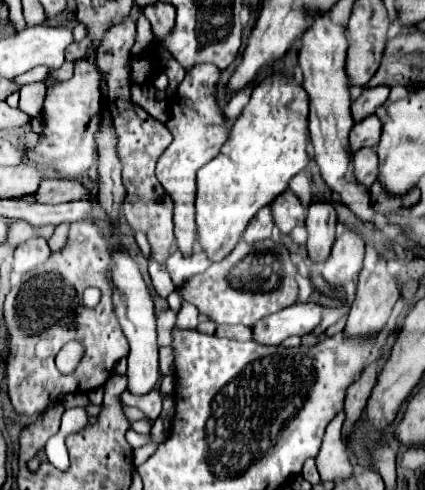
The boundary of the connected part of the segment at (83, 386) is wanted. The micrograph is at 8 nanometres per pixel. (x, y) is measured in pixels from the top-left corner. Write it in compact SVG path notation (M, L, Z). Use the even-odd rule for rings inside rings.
M92 220L74 222L70 224L70 238L66 248L62 248L60 252L54 252L44 266L38 266L36 270L28 272L22 278L22 284L14 286L8 292L4 300L4 320L8 328L8 342L10 342L10 352L6 358L6 382L8 382L8 396L18 414L34 418L34 416L40 416L44 408L58 404L62 394L88 394L104 386L104 382L112 376L116 362L128 354L128 340L116 320L116 312L112 310L112 282L108 278L110 262L112 262L112 248L106 236L100 232L100 228ZM90 286L96 286L102 292L102 298L96 308L80 306L82 292ZM72 340L84 346L84 356L78 362L76 370L66 376L56 370L54 356L64 344Z

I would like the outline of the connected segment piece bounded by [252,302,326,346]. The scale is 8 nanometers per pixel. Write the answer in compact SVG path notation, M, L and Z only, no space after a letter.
M314 302L288 306L282 312L266 316L260 324L254 324L254 340L272 346L280 344L288 336L306 336L322 322L324 312L326 308Z

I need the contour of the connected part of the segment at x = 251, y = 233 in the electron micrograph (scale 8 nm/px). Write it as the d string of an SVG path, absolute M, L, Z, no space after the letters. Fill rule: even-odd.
M270 206L262 208L248 224L246 232L244 232L244 240L248 244L254 244L258 240L264 240L264 238L270 238L272 236L272 228L274 228L274 218L272 218L272 212L270 212Z

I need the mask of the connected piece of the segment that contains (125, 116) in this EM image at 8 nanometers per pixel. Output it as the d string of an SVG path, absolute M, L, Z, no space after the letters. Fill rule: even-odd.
M128 16L124 20L110 24L108 32L104 32L104 40L96 50L96 66L108 74L108 110L112 114L112 126L116 128L118 144L116 152L122 162L122 184L126 188L126 198L122 204L122 214L132 230L144 232L152 246L152 258L160 264L166 262L170 254L170 246L174 242L174 224L172 224L172 198L164 192L160 182L154 176L156 160L172 142L172 134L168 128L152 118L144 108L132 104L130 100L130 70L126 70L130 48L136 36L136 22Z

